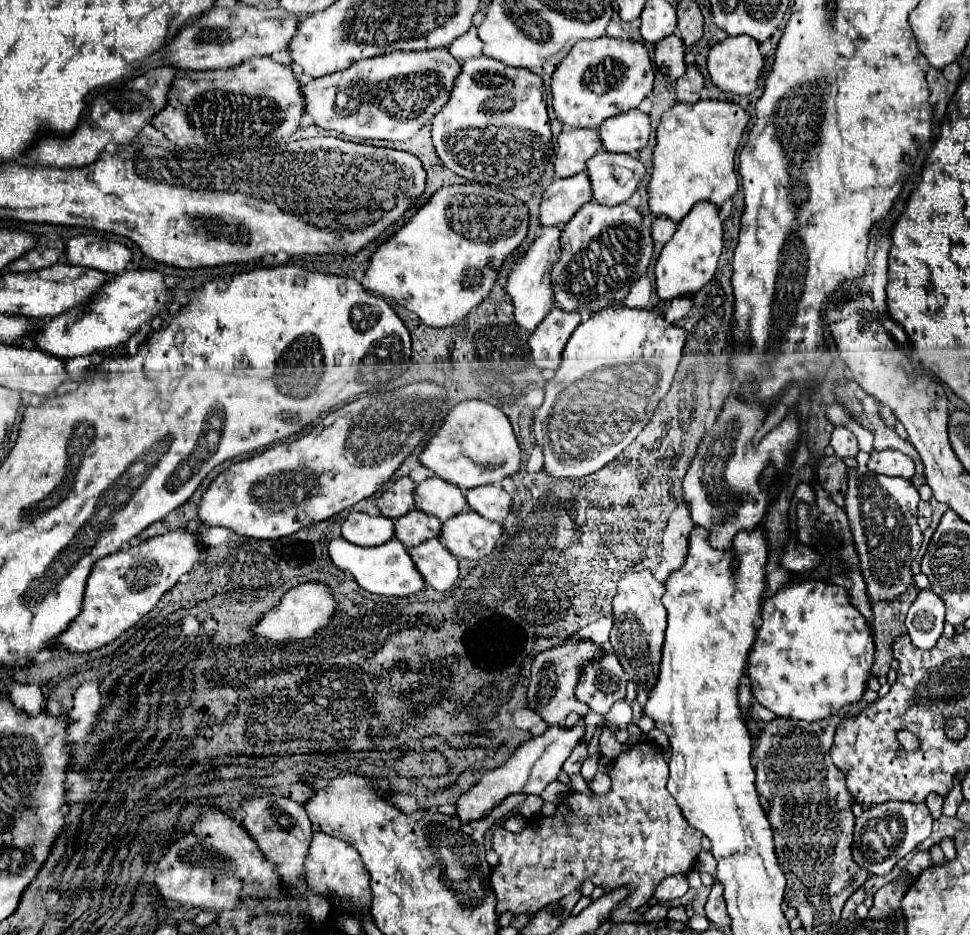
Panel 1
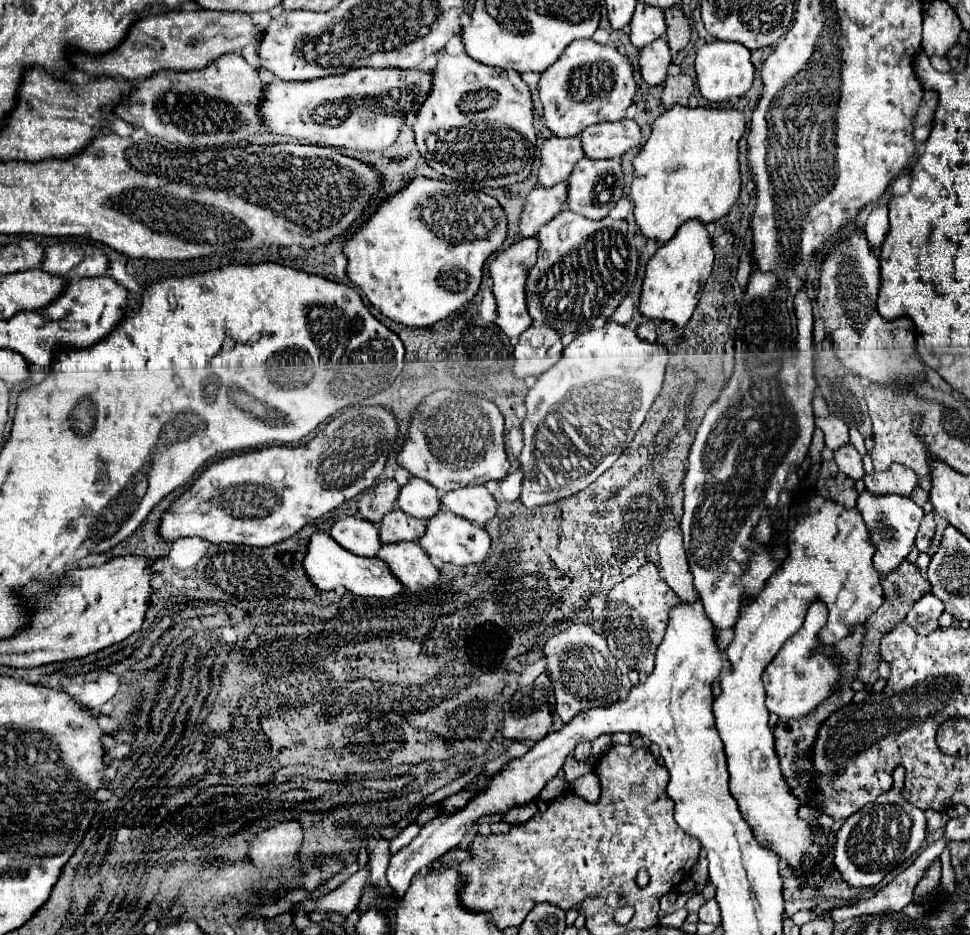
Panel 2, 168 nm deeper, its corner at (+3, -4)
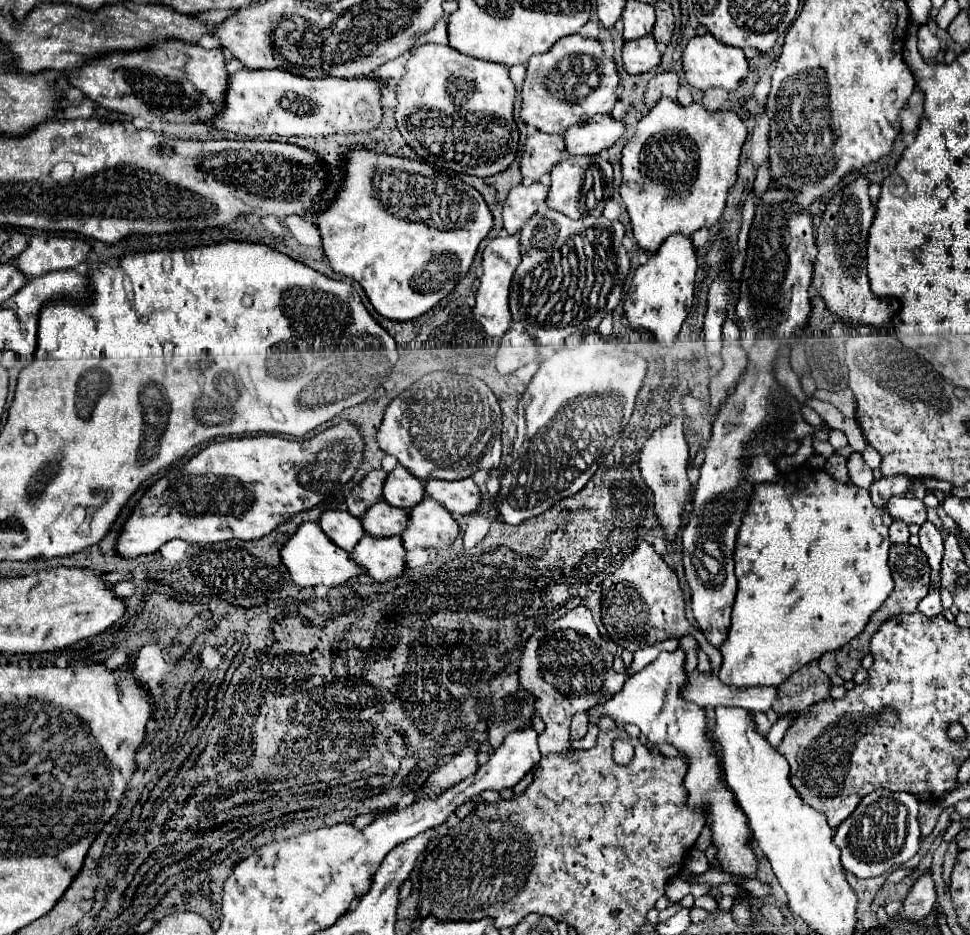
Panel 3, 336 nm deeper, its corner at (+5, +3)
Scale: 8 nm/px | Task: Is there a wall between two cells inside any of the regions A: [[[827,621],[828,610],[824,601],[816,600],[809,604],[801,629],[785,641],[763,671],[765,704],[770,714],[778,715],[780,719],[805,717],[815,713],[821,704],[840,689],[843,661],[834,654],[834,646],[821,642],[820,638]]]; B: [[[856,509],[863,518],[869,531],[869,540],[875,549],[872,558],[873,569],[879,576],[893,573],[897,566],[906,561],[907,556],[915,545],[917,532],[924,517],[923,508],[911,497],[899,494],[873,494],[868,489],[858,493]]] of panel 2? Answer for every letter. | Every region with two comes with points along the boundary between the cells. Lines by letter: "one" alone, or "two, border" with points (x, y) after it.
A: one
B: one

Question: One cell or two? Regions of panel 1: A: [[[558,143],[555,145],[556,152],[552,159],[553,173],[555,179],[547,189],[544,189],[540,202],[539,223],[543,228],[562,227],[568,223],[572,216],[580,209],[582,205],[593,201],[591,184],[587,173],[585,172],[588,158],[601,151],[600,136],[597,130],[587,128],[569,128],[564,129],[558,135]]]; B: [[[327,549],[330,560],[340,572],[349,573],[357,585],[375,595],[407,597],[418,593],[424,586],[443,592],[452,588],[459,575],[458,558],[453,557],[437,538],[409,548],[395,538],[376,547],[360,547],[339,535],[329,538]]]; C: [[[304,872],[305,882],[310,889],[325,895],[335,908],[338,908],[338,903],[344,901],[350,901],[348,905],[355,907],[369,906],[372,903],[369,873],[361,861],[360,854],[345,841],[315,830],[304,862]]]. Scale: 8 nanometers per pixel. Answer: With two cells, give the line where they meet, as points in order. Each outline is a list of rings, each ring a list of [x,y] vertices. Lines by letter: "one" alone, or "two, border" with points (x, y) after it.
A: two, border (584, 171), (581, 170), (570, 176), (555, 178)
B: two, border (407, 548), (406, 552), (425, 585)
C: one

